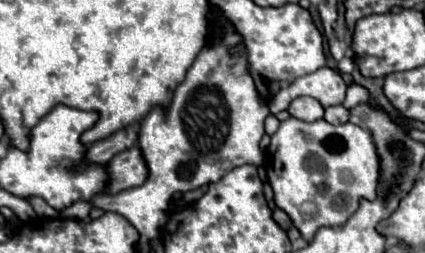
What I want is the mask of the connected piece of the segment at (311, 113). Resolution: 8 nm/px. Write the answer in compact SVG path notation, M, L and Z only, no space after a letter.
M303 96L303 98L295 98L291 104L289 104L289 110L287 110L293 118L299 118L303 122L315 122L319 118L323 118L323 106L315 100L315 98L309 98L309 96Z

